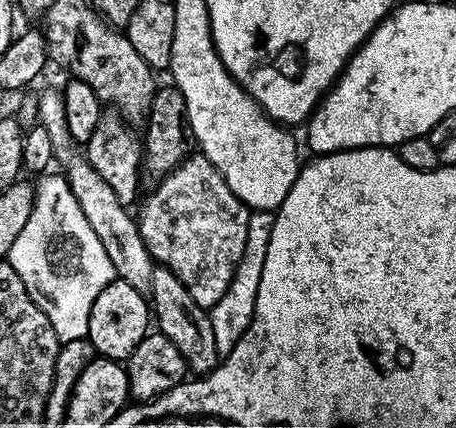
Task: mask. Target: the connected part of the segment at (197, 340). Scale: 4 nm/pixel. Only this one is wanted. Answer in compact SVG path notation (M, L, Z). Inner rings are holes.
M156 265L153 272L149 310L154 321L155 318L159 321L158 333L173 340L173 348L177 348L177 352L181 352L187 369L192 375L209 374L219 365L221 357L218 354L216 337L213 336L210 313L203 310L201 304L197 304L197 300L193 300L193 296L189 296L189 288L185 288L185 284L181 284L181 280L177 280L177 276L173 276L173 272L169 272L169 268L161 265Z

